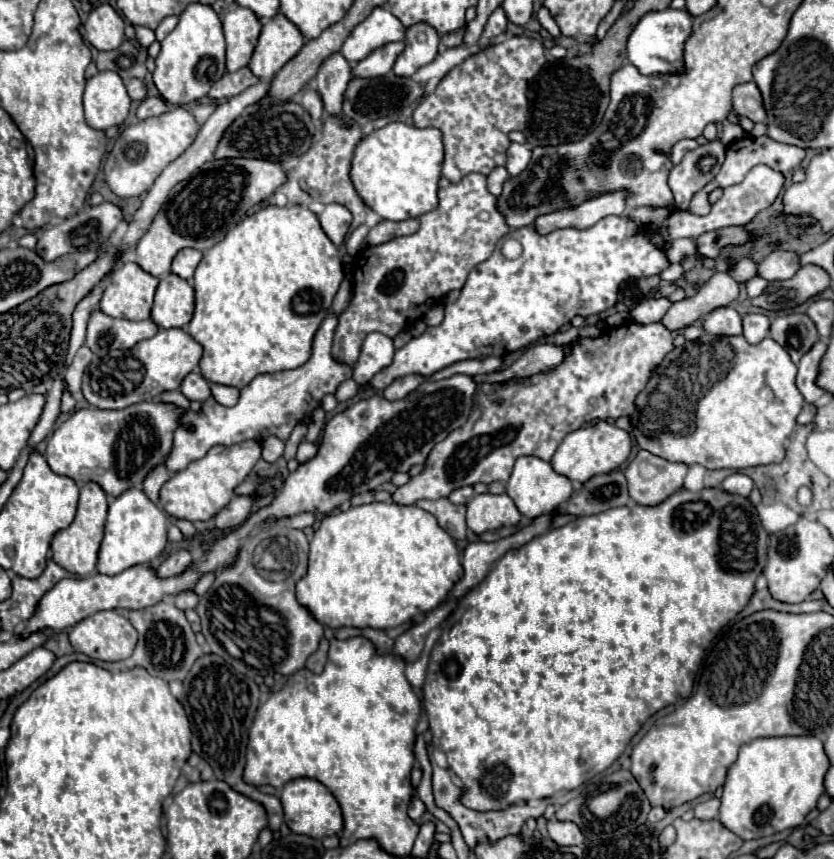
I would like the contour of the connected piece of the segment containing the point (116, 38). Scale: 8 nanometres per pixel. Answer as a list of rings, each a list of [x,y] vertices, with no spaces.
[[[100,4],[88,14],[84,32],[96,50],[116,50],[124,42],[124,20],[110,4]]]

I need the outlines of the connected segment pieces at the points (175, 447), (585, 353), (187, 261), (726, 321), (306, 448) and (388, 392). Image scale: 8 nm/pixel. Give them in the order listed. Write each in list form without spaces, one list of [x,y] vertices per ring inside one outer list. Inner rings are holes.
[[[328,314],[314,336],[310,360],[296,370],[256,376],[248,386],[244,386],[240,390],[240,398],[238,398],[236,406],[226,408],[226,406],[218,404],[214,398],[208,398],[202,404],[200,412],[184,410],[184,414],[180,416],[180,424],[174,432],[172,450],[168,454],[168,470],[170,472],[184,470],[190,462],[204,458],[206,452],[216,444],[232,446],[242,440],[258,440],[258,436],[260,436],[260,440],[264,440],[268,436],[276,436],[286,442],[296,424],[300,424],[304,420],[310,422],[312,414],[320,406],[322,398],[326,394],[336,394],[338,386],[344,380],[352,378],[352,368],[346,364],[334,362],[334,358],[330,354],[336,324],[338,324],[338,318],[334,314]]]
[[[626,322],[624,326],[604,330],[598,338],[572,342],[564,362],[548,374],[506,384],[478,384],[474,410],[466,426],[434,446],[424,470],[392,494],[394,502],[414,504],[422,498],[444,498],[452,490],[476,482],[506,482],[520,456],[536,456],[548,462],[568,432],[592,420],[630,416],[638,392],[672,348],[672,334],[664,324]]]
[[[190,248],[180,250],[172,262],[172,272],[184,280],[192,280],[192,274],[194,274],[196,266],[200,264],[200,260],[202,260],[200,250],[190,250]]]
[[[732,306],[716,308],[704,318],[704,330],[714,336],[740,336],[742,316]]]
[[[302,440],[302,442],[300,442],[300,446],[298,446],[296,460],[298,460],[298,462],[306,462],[306,460],[314,458],[314,454],[316,454],[316,452],[318,452],[316,444],[312,444],[312,442],[308,442],[308,440]]]
[[[410,374],[410,376],[402,376],[402,378],[396,378],[388,388],[384,388],[384,398],[386,400],[402,400],[406,398],[410,392],[414,392],[422,382],[426,382],[428,378],[424,376],[418,376],[418,374]]]

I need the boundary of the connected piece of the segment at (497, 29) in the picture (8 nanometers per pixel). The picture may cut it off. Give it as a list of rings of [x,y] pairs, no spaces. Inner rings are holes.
[[[502,8],[494,10],[494,14],[488,18],[488,24],[486,24],[486,30],[484,30],[480,42],[486,46],[494,36],[498,36],[498,34],[502,34],[506,30],[506,24],[508,24],[508,18],[504,16]]]

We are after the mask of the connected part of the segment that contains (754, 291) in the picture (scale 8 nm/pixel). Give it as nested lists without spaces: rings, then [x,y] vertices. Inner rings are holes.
[[[754,276],[754,278],[750,278],[748,282],[746,282],[746,292],[748,292],[748,298],[756,298],[758,294],[762,294],[762,290],[766,288],[766,280],[762,280],[762,278],[758,278],[758,276]]]

